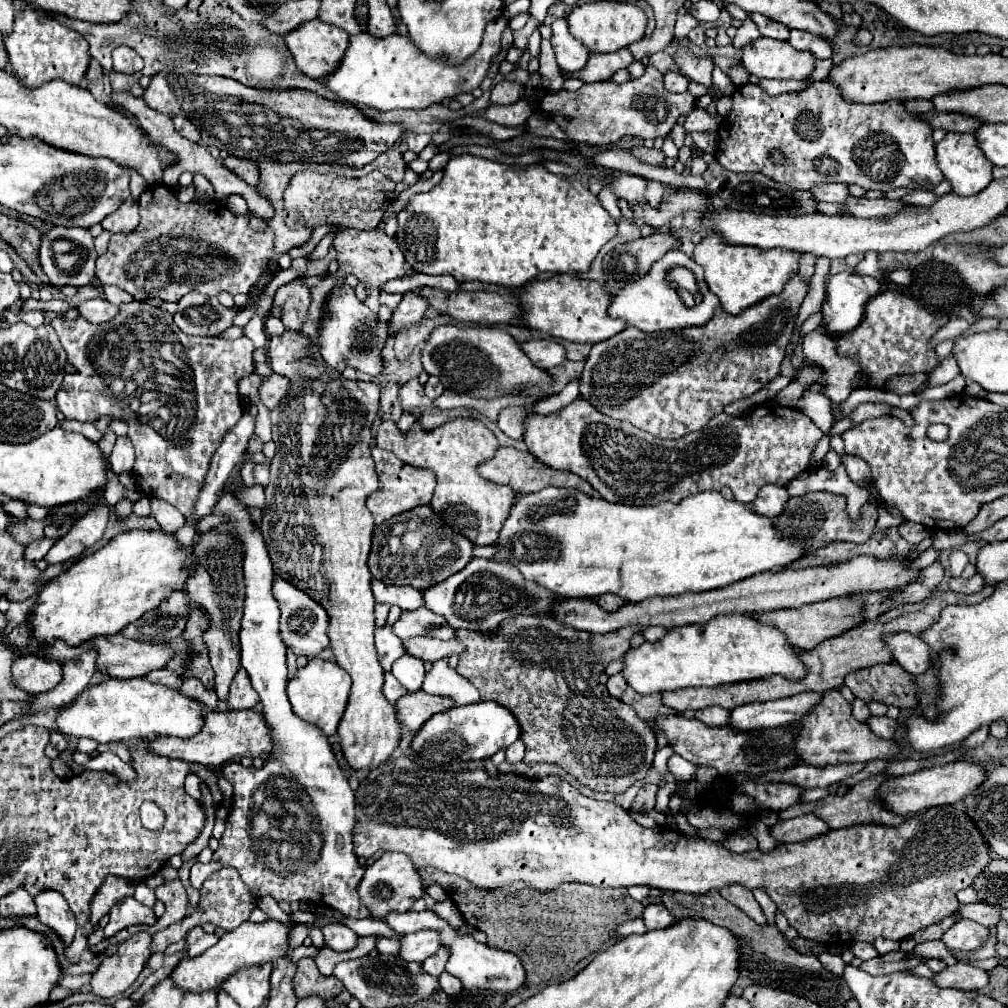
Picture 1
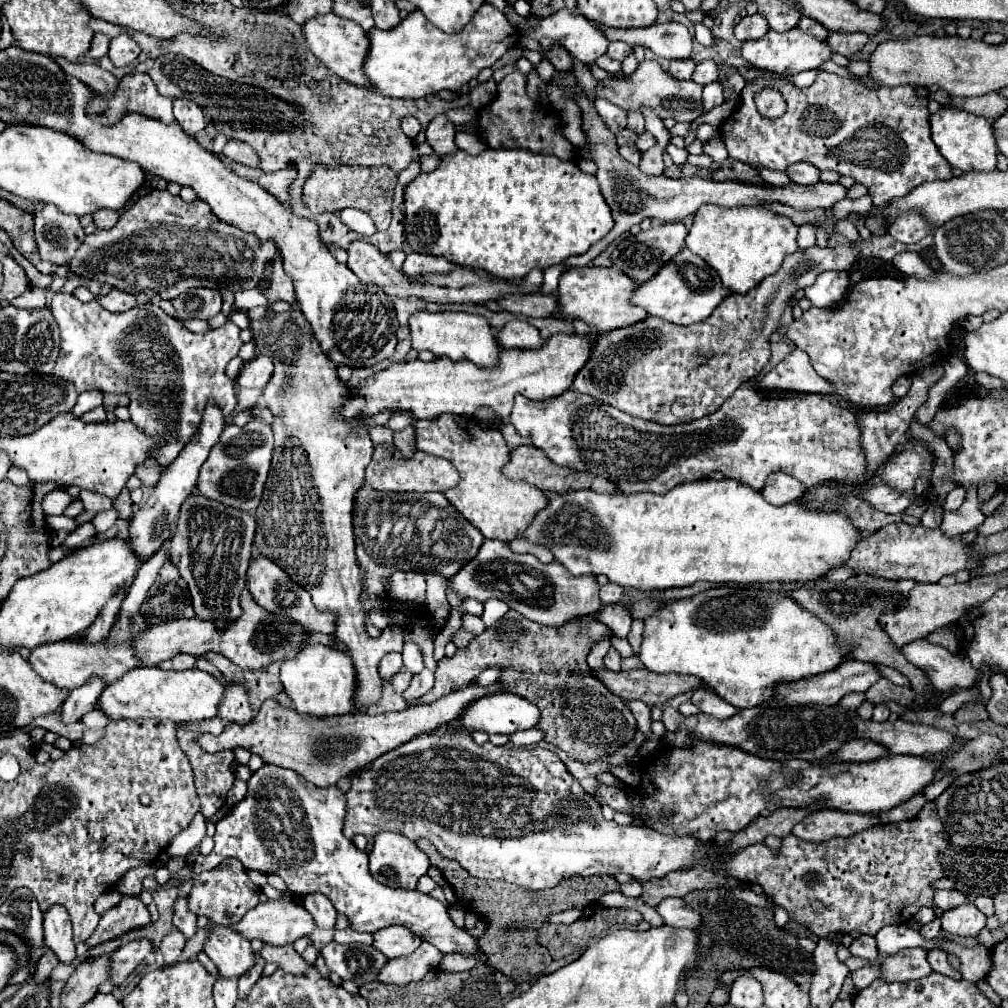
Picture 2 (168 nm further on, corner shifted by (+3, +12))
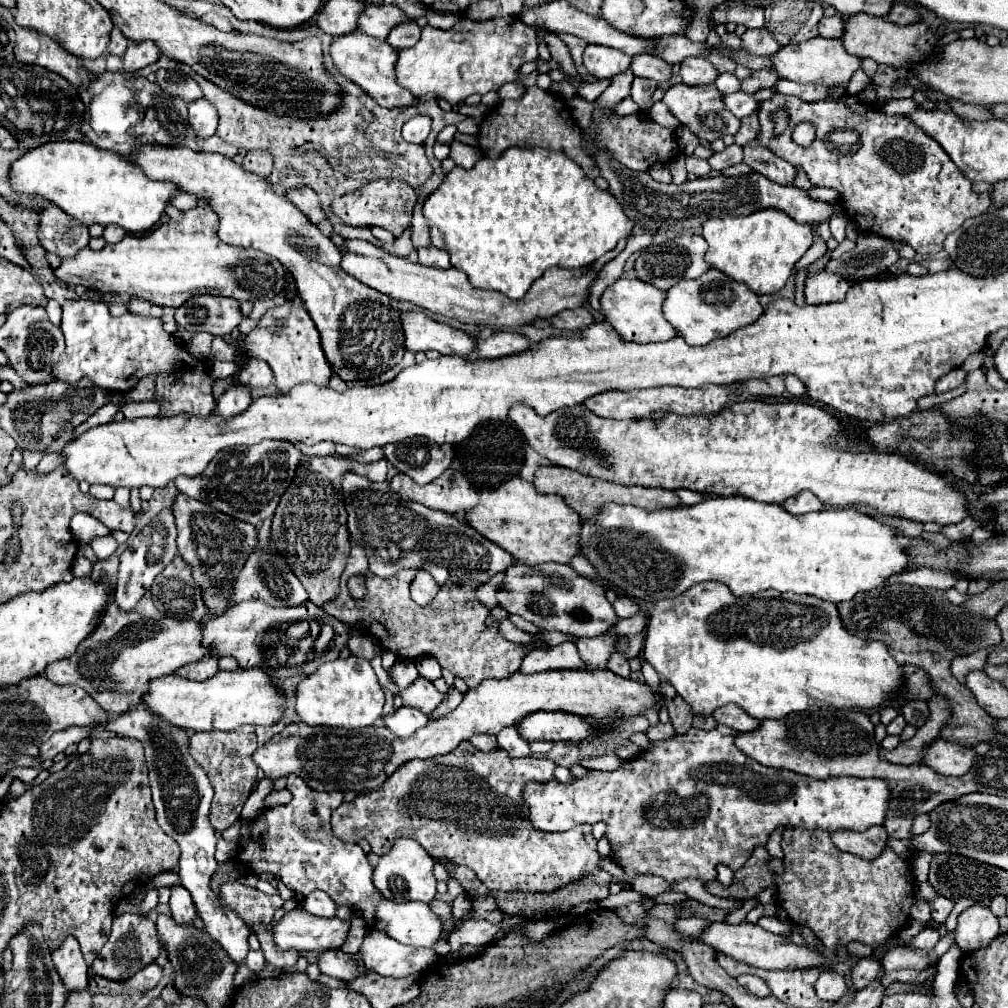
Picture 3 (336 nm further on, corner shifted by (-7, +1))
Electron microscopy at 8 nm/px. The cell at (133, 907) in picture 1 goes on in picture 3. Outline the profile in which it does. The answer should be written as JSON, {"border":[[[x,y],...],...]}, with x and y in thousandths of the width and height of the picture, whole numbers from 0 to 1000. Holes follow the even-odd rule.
{"border":[[[138,907],[114,909],[108,933],[98,942],[90,962],[92,966],[106,972],[116,972],[116,974],[128,972],[130,966],[136,966],[136,962],[140,962],[140,958],[148,958],[148,954],[154,954],[158,944],[160,944],[160,938],[156,931],[156,921],[146,909],[138,909]]]}

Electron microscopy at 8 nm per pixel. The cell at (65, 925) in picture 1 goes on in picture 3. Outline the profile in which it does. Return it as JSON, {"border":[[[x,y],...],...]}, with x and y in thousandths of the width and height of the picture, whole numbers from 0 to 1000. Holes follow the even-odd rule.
{"border":[[[66,931],[59,942],[53,944],[53,958],[66,984],[84,982],[86,980],[86,956],[78,942],[78,937],[72,931]]]}

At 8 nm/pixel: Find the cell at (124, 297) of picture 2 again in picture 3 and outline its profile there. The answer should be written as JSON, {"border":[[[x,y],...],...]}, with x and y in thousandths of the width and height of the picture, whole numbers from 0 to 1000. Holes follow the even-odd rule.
{"border":[[[132,296],[130,304],[128,304],[128,310],[136,312],[136,313],[156,313],[158,315],[162,312],[162,306],[152,302],[152,300],[140,298],[140,296]]]}

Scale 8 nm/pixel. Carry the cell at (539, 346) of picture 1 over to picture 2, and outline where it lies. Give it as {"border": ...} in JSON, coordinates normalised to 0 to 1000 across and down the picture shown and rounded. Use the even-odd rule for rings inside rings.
{"border":[[[509,316],[505,318],[493,332],[493,338],[501,346],[535,346],[541,336],[537,334],[535,326],[523,318]]]}

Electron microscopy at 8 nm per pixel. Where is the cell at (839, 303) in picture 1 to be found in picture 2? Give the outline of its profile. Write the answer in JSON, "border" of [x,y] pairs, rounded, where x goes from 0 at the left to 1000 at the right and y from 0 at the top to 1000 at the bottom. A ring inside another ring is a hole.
{"border":[[[818,269],[799,287],[799,295],[809,305],[830,305],[842,289],[842,269]]]}

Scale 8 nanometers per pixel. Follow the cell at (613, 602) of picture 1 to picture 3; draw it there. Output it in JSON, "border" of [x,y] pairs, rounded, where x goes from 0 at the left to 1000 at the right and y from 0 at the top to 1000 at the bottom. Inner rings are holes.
{"border":[[[614,591],[614,593],[608,597],[608,603],[610,603],[610,607],[612,607],[614,613],[630,611],[630,609],[636,605],[634,599],[632,599],[628,593],[624,593],[624,591]]]}

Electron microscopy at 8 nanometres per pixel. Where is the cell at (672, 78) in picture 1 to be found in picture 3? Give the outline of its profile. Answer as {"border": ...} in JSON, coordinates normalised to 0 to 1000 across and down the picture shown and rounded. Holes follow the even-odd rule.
{"border":[[[680,58],[676,62],[676,69],[674,69],[676,77],[680,83],[686,85],[695,85],[695,83],[705,83],[711,79],[713,71],[709,69],[709,65],[699,60],[699,58]]]}

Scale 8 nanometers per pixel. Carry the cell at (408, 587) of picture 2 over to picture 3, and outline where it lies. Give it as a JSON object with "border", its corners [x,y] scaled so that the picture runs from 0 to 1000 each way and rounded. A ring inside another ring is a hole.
{"border":[[[418,565],[418,567],[412,571],[412,575],[408,577],[408,593],[410,593],[416,601],[424,601],[424,599],[432,593],[432,589],[436,587],[436,583],[438,583],[438,581],[432,577],[432,573],[428,573],[426,567]]]}

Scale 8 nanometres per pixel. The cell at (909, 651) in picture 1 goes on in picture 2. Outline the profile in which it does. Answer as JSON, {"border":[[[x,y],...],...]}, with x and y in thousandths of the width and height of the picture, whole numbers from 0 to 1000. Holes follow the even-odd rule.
{"border":[[[908,634],[900,638],[896,650],[902,658],[918,666],[930,686],[943,686],[947,682],[959,684],[969,674],[969,668],[959,654],[943,650],[938,642],[926,640],[920,634]]]}

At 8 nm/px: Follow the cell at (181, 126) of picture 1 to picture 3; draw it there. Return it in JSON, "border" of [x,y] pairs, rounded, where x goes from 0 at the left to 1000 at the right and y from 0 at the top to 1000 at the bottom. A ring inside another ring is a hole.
{"border":[[[203,97],[188,101],[188,123],[191,125],[195,137],[207,137],[215,129],[215,109]]]}

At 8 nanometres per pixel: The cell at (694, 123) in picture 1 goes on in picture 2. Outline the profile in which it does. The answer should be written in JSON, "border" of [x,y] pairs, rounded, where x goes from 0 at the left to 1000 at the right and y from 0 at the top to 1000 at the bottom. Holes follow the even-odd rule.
{"border":[[[703,82],[697,86],[697,112],[703,112],[707,106],[717,102],[717,88],[713,82]]]}

